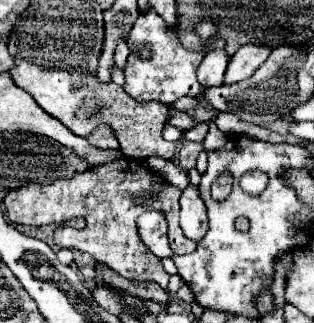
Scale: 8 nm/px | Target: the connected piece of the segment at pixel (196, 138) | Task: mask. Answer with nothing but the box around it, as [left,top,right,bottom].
[184,124,208,142]

